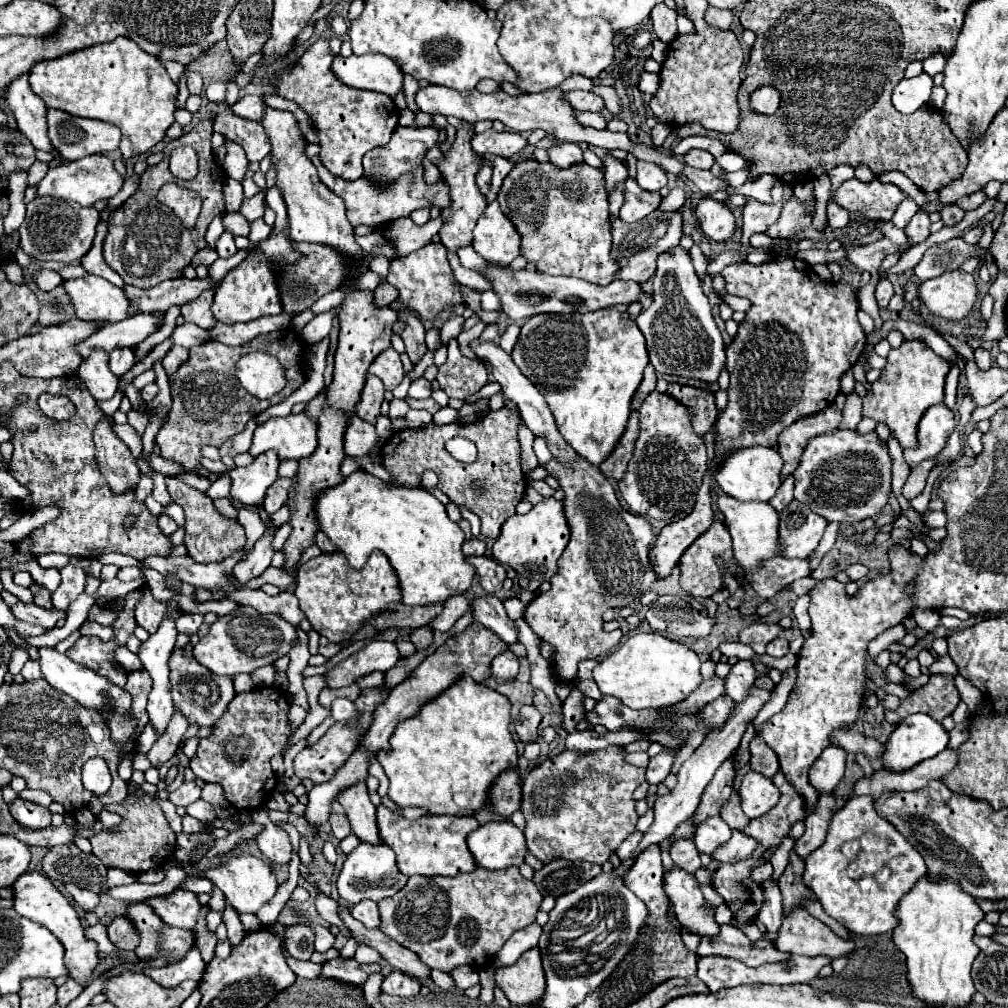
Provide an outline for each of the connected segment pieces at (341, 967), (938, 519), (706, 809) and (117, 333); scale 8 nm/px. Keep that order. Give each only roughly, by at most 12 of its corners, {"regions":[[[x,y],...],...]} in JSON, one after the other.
{"regions":[[[331,959],[323,965],[323,979],[363,985],[379,965],[355,959]],[[943,511],[925,515],[925,523],[933,527],[945,527],[947,515]],[[735,753],[705,787],[695,825],[719,815],[735,781]],[[149,313],[105,325],[77,345],[81,357],[93,349],[111,353],[137,347],[159,329]]]}

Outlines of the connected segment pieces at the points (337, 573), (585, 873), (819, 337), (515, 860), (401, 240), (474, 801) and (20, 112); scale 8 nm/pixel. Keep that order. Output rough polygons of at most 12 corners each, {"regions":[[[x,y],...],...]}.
{"regions":[[[341,551],[297,571],[295,595],[331,643],[401,601],[381,551],[363,569]],[[555,859],[535,871],[541,895],[561,897],[601,873],[599,865]],[[777,257],[727,265],[751,307],[693,513],[649,557],[669,577],[711,527],[723,453],[775,447],[833,405],[867,335],[855,287]],[[511,821],[467,837],[477,867],[519,867],[527,853]],[[397,219],[383,229],[395,257],[425,247],[443,225]],[[457,679],[377,761],[399,807],[481,811],[511,703]],[[21,75],[7,105],[33,147],[53,153],[47,107]]]}

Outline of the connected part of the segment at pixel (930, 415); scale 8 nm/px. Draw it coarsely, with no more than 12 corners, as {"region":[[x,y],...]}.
{"region":[[943,403],[919,423],[919,447],[903,451],[907,465],[935,457],[945,447],[955,415]]}

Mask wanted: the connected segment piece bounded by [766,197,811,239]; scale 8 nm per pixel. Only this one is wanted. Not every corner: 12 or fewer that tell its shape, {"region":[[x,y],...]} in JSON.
{"region":[[785,203],[779,221],[766,233],[789,239],[811,225],[811,217],[797,203]]}

